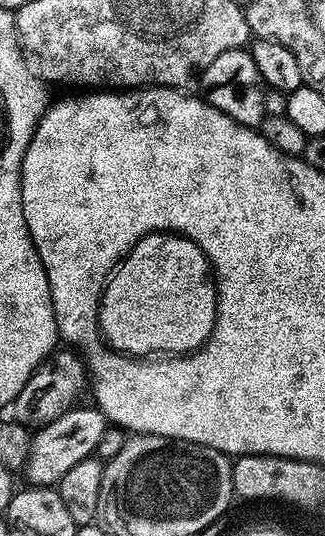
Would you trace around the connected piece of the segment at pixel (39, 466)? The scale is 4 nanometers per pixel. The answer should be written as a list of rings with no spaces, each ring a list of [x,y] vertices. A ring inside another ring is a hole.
[[[84,405],[67,410],[62,416],[58,416],[58,420],[39,427],[32,434],[32,447],[26,467],[29,478],[27,481],[31,485],[55,487],[62,480],[62,476],[66,476],[66,472],[70,472],[70,468],[78,464],[78,460],[86,460],[95,455],[98,440],[102,440],[102,432],[106,432],[110,423],[99,408]]]

